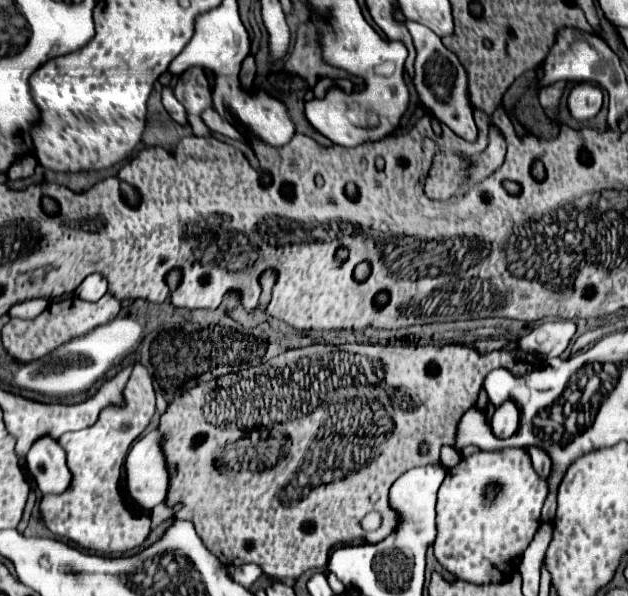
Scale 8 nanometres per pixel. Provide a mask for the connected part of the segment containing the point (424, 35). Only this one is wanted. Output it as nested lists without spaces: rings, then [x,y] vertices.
[[[408,22],[406,28],[412,34],[414,48],[416,48],[412,84],[418,94],[420,104],[424,108],[428,108],[440,122],[444,122],[454,134],[462,136],[468,142],[474,142],[476,124],[472,118],[472,104],[468,98],[468,74],[464,70],[464,66],[460,64],[458,56],[452,50],[448,50],[430,28],[426,28],[418,22]]]

